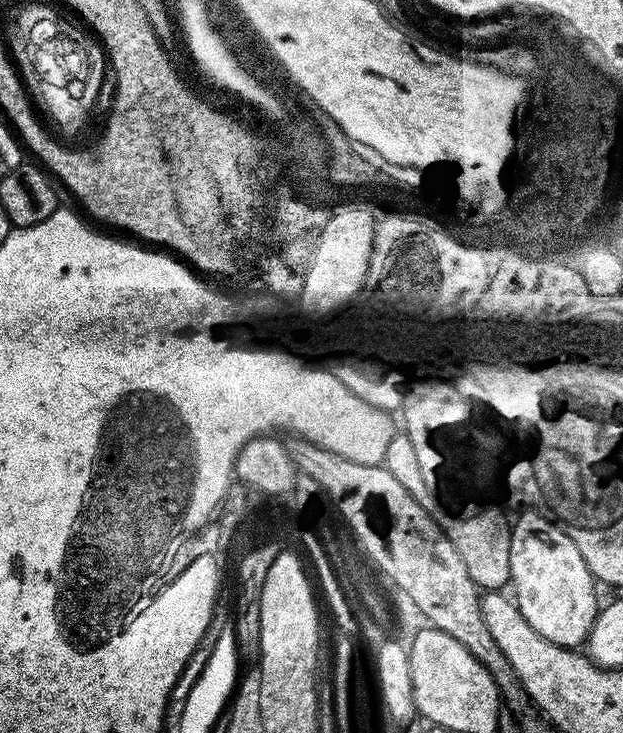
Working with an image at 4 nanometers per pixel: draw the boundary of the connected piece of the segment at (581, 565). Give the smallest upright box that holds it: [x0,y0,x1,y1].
[510,510,598,649]

